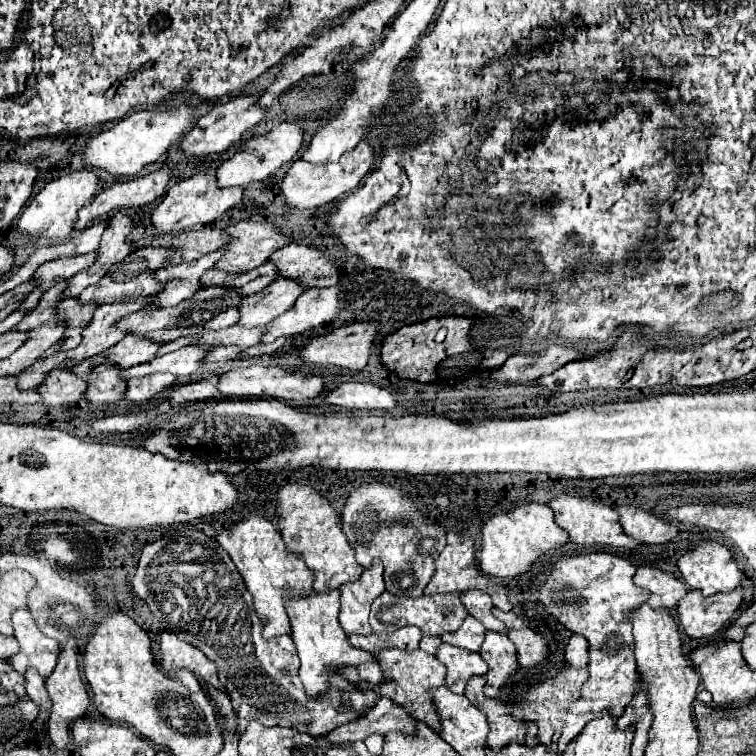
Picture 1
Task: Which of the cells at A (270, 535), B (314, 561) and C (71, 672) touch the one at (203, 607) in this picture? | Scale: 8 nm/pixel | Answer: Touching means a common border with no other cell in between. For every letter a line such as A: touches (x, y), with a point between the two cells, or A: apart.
A: touches (248, 593)
B: apart
C: apart

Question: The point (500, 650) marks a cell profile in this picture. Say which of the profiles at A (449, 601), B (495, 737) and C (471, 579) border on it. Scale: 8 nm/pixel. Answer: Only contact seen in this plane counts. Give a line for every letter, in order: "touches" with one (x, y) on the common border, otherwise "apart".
A: apart
B: touches (485, 693)
C: apart

